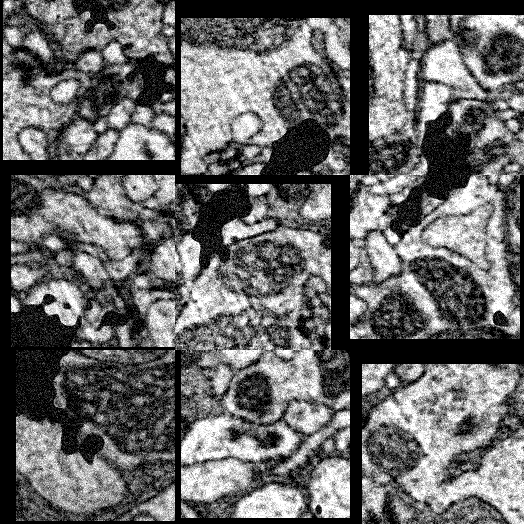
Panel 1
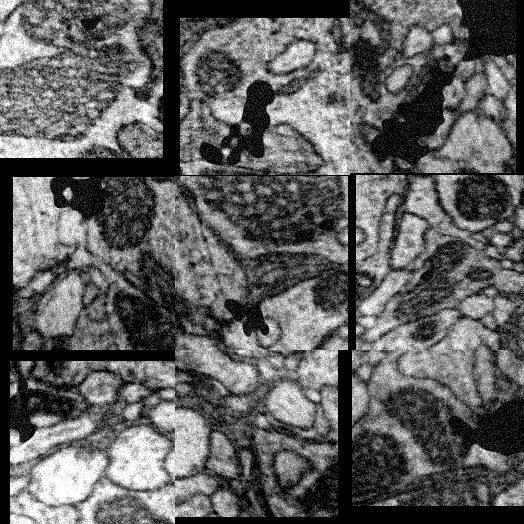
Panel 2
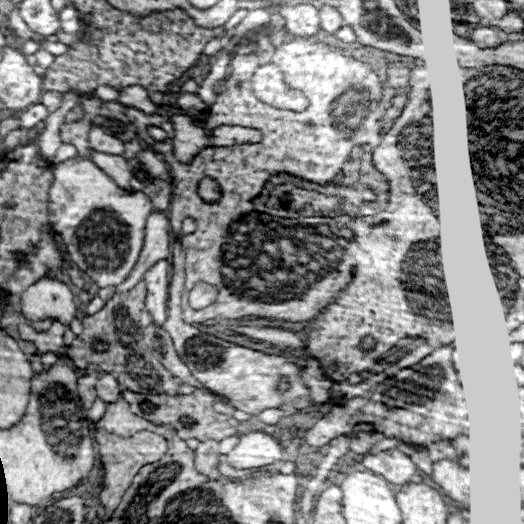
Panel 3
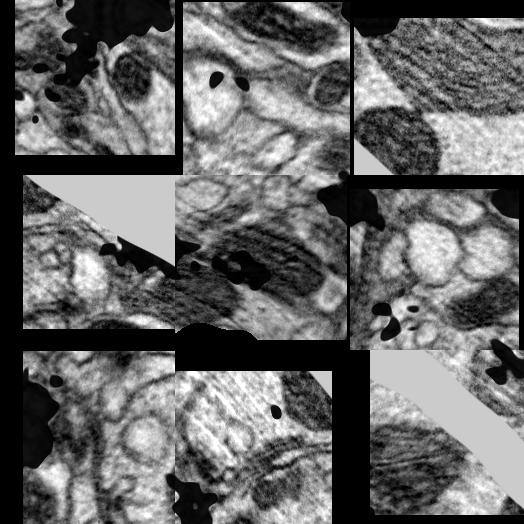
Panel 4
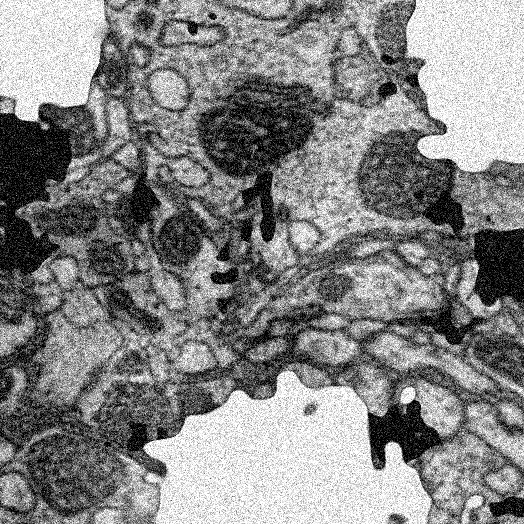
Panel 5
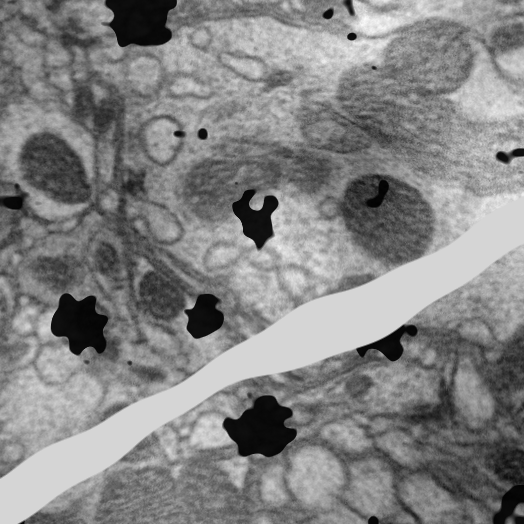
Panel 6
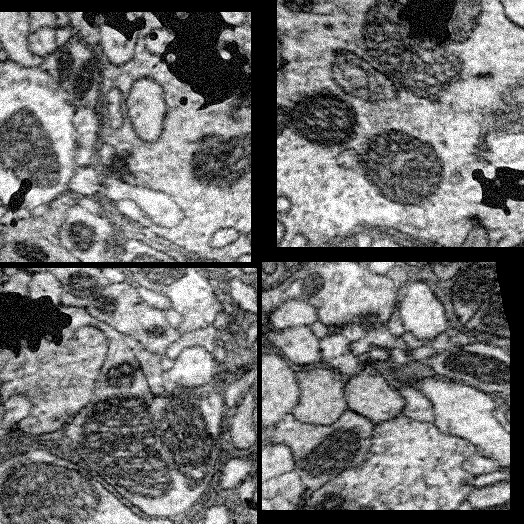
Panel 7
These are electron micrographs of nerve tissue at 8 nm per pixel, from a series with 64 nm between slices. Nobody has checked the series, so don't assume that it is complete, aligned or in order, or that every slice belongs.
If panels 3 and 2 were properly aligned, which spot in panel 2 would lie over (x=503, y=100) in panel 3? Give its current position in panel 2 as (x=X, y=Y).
(x=60, y=19)

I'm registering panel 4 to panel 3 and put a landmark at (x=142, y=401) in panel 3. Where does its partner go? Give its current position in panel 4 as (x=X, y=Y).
(x=61, y=120)

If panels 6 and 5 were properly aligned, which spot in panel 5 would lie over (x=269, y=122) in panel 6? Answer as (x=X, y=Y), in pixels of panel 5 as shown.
(x=296, y=67)

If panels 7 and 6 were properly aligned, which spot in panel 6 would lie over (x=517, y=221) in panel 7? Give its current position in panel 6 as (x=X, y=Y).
(x=521, y=302)

